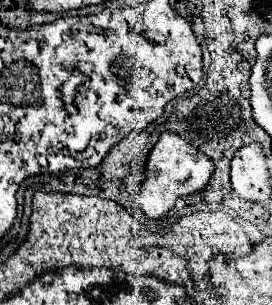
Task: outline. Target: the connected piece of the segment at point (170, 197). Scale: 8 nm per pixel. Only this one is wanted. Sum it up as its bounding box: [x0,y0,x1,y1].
[138,132,213,220]

